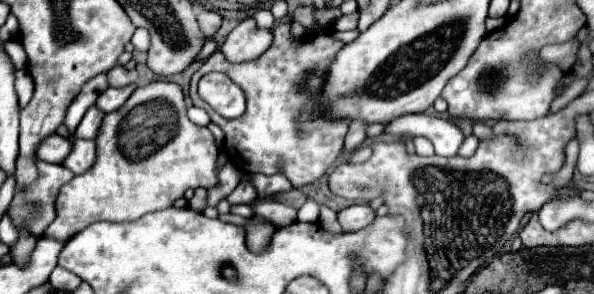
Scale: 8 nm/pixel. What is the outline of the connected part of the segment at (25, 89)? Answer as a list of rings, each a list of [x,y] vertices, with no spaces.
[[[25,69],[17,71],[17,95],[19,95],[19,105],[27,107],[33,95],[33,77]]]

